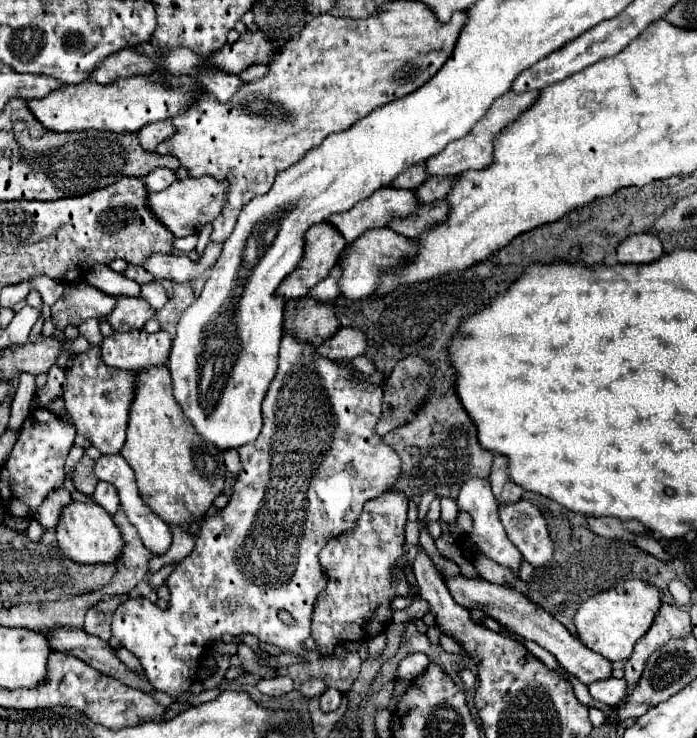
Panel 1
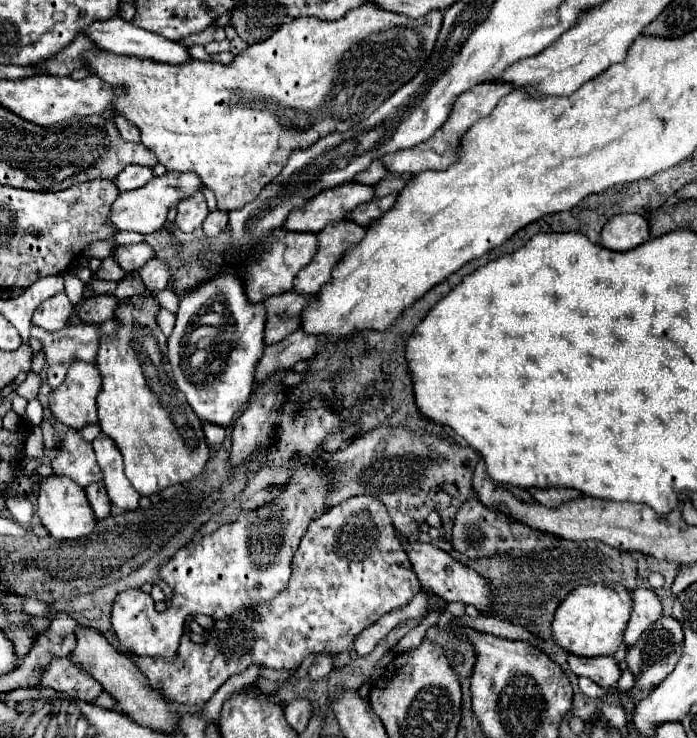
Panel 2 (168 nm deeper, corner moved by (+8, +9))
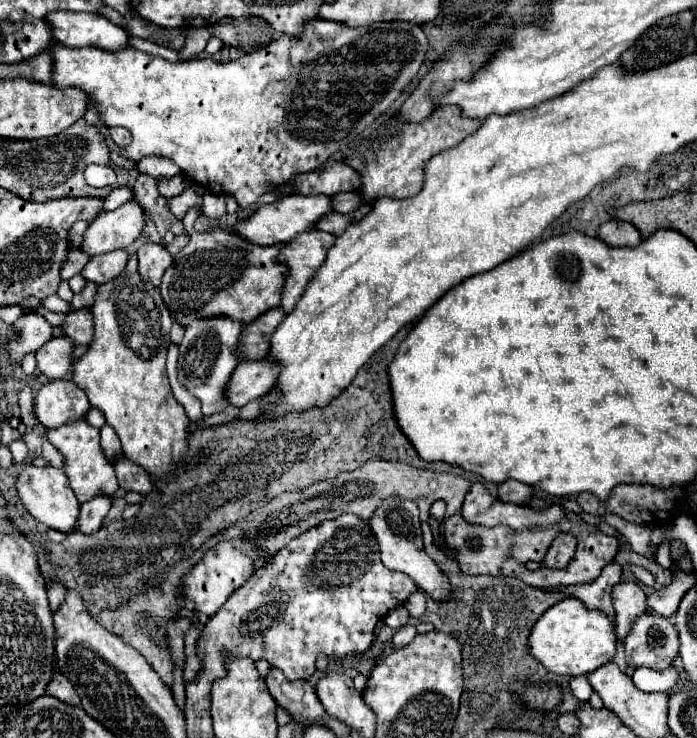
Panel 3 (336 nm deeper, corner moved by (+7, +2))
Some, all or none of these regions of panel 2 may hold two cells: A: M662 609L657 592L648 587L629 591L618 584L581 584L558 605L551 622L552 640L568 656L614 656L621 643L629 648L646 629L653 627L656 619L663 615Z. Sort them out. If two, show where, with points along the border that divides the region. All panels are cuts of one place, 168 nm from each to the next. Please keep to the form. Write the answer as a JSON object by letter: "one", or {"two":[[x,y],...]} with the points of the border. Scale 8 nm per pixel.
{"A":{"two":[[631,591],[631,612],[623,630],[623,642]]}}

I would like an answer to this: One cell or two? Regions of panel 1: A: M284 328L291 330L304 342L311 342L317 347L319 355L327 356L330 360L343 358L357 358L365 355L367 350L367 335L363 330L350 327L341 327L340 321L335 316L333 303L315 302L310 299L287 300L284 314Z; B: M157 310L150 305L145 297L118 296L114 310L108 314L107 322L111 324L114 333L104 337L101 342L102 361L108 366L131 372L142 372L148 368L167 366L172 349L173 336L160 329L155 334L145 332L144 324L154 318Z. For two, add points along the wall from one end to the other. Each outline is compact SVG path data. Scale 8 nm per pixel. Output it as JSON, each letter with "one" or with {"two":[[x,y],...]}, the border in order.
{"A":{"two":[[340,326],[337,331],[316,346]]},"B":{"two":[[141,329],[127,331],[114,331]]}}

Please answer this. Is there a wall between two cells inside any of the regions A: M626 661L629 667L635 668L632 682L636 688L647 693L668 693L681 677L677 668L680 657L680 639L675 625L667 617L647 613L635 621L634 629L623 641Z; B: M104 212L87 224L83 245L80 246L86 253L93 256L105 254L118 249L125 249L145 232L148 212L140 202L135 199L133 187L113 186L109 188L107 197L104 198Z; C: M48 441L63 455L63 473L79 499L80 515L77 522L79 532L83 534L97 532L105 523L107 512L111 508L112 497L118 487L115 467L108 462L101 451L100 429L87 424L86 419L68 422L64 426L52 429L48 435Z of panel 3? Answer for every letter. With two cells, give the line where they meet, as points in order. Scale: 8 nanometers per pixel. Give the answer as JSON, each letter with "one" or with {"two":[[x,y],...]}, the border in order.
{"A":{"two":[[676,667],[671,666],[661,671],[645,666],[635,669]]},"B":{"two":[[134,199],[125,201],[115,209],[104,211]]},"C":{"two":[[111,497],[96,496],[80,504]]}}

